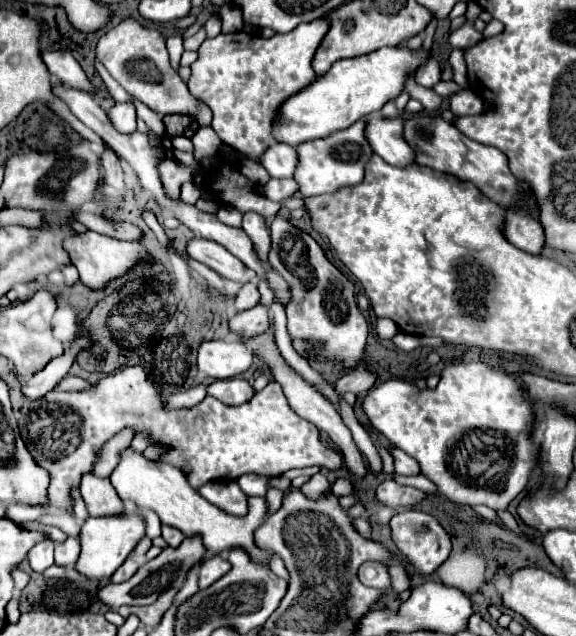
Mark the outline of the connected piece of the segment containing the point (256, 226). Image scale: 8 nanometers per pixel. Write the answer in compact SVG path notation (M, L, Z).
M245 212L241 226L253 238L253 242L257 242L257 256L263 264L266 264L271 250L271 232L267 226L267 220L261 214Z

